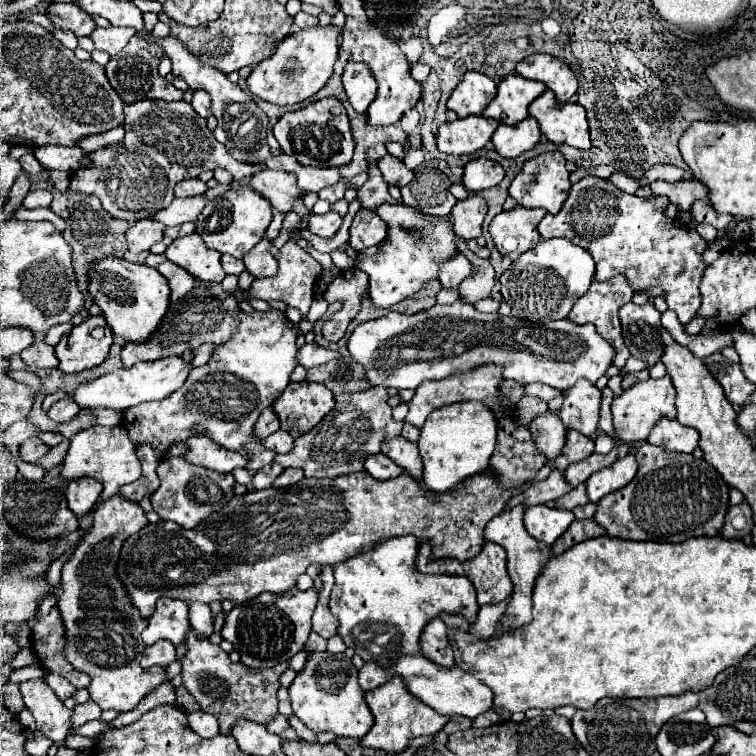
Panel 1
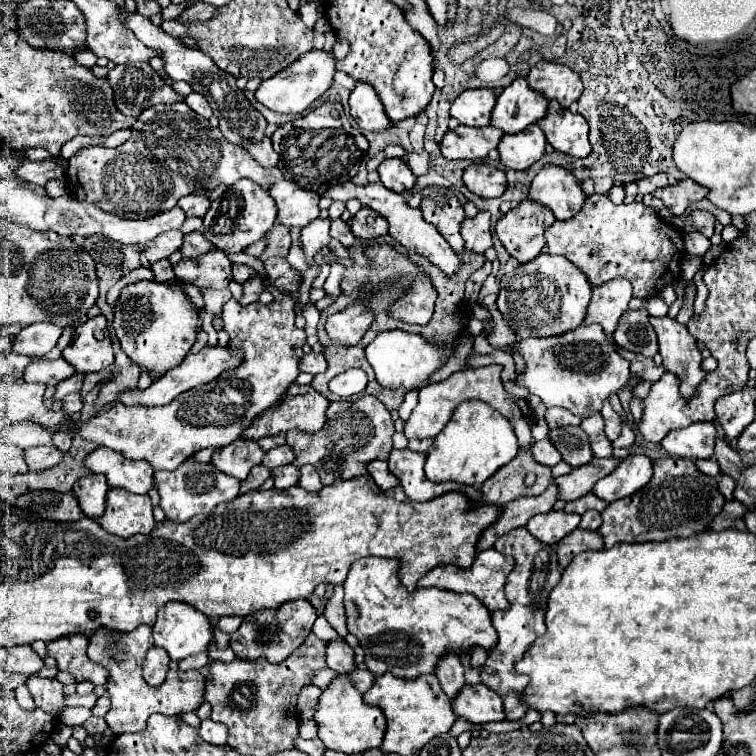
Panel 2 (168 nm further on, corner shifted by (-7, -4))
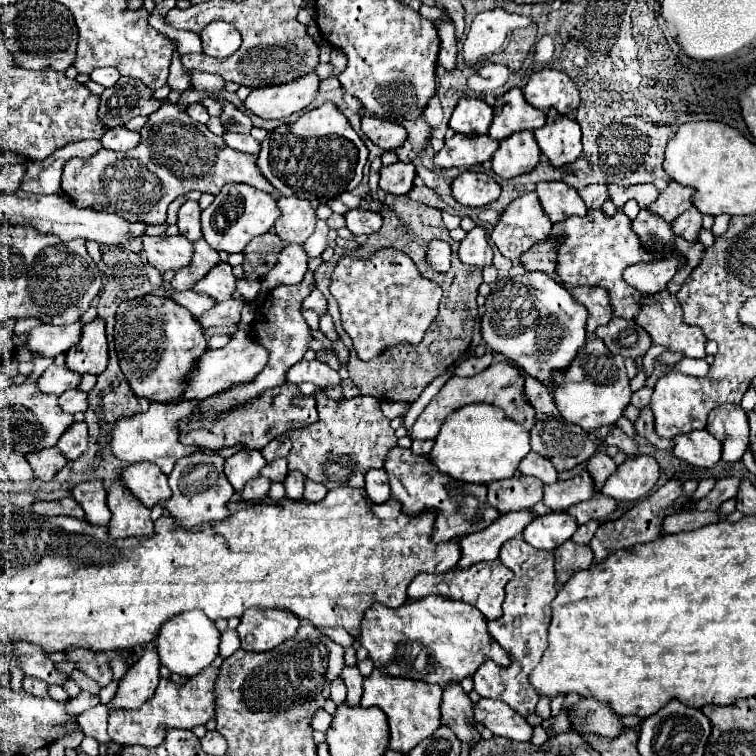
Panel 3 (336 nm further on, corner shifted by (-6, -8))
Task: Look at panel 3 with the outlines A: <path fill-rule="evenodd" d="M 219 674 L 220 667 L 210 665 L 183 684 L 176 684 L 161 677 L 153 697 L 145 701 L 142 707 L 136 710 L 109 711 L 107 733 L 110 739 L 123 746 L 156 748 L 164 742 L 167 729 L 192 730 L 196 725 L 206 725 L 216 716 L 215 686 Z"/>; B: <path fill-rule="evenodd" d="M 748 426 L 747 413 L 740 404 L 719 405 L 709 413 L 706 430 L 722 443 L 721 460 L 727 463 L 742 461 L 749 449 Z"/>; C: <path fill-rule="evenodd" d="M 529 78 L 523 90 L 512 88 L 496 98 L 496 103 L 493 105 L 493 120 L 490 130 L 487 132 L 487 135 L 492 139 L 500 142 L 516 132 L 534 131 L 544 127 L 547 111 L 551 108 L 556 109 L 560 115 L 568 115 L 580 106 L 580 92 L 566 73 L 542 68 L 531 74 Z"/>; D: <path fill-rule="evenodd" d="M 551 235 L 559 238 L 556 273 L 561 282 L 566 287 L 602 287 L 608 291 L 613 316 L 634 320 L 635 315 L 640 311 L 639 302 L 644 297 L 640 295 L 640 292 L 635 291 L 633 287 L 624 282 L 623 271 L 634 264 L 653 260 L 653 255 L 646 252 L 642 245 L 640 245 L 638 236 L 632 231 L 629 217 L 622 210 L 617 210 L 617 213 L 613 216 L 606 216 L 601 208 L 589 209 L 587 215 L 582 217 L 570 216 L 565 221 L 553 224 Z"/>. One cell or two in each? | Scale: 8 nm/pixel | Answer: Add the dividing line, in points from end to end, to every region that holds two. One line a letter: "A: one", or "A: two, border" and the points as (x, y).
A: one
B: one
C: two, border (523, 90), (523, 97), (529, 104), (546, 112)
D: one

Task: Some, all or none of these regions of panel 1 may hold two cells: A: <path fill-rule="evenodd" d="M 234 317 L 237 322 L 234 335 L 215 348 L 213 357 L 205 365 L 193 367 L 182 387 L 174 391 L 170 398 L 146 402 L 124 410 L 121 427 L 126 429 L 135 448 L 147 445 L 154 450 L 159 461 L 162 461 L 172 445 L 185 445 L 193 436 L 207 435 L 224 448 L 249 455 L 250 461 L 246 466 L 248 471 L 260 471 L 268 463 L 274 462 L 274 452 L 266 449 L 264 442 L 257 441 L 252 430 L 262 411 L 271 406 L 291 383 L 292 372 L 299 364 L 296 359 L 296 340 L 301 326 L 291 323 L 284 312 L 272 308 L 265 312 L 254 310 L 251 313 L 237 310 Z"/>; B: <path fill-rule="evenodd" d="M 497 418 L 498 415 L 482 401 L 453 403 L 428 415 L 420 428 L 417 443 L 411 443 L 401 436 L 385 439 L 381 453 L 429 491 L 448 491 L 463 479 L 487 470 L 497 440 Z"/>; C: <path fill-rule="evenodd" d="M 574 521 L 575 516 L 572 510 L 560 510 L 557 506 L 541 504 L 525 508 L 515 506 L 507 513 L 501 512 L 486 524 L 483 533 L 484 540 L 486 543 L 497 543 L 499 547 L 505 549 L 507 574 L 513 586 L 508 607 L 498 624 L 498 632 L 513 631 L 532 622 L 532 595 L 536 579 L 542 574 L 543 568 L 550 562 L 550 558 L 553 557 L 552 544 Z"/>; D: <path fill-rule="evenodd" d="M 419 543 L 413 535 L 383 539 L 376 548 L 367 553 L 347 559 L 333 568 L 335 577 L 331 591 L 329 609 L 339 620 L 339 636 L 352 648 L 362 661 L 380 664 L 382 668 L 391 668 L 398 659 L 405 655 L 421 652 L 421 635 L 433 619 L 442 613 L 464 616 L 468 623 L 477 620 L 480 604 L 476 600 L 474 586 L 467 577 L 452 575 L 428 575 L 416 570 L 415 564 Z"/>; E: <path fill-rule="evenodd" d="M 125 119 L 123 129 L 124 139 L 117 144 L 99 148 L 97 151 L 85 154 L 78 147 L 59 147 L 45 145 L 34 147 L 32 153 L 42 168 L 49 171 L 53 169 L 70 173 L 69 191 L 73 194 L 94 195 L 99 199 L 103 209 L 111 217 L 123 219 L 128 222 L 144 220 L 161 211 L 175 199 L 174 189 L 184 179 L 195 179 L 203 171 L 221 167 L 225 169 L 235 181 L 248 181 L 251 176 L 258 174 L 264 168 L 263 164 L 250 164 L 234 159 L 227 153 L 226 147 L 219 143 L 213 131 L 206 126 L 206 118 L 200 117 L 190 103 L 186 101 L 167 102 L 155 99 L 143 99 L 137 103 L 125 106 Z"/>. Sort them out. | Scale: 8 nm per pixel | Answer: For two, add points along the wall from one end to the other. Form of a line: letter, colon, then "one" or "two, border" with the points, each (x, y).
A: one
B: two, border (417, 443), (416, 446), (422, 463), (422, 482)
C: two, border (525, 508), (522, 516), (523, 526), (535, 538), (550, 546)
D: one
E: two, border (86, 154), (86, 164), (70, 173)

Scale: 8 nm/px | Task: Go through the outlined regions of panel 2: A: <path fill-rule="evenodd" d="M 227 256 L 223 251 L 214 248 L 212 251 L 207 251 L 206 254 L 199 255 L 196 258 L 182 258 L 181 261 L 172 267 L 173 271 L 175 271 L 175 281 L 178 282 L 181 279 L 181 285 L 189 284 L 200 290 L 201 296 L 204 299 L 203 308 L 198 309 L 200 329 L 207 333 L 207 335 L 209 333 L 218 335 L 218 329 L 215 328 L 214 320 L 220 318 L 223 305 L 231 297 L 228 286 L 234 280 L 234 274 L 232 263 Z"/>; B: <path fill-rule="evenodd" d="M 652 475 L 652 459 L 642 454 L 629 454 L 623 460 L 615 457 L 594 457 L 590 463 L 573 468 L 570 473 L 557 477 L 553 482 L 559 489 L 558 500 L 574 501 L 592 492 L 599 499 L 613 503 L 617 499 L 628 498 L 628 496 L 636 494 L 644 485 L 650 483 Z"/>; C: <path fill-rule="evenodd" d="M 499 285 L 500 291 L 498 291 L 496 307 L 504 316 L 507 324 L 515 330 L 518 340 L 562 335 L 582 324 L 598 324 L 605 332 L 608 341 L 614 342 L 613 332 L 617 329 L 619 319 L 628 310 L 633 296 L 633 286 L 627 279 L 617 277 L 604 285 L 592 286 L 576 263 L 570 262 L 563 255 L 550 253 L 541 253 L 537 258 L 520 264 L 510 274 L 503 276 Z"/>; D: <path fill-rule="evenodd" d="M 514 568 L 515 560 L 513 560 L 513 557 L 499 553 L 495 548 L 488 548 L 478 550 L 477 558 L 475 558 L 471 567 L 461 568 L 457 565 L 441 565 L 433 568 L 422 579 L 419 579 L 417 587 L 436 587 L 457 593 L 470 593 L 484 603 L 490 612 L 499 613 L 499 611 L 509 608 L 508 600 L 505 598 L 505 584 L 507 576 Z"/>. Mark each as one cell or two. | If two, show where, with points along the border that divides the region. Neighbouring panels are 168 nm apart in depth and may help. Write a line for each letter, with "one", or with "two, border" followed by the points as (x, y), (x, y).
A: two, border (227, 288), (204, 287), (200, 290)
B: two, border (622, 460), (611, 472), (603, 476), (592, 487), (592, 491)
C: two, border (592, 286), (590, 300), (582, 319), (583, 323)
D: one

